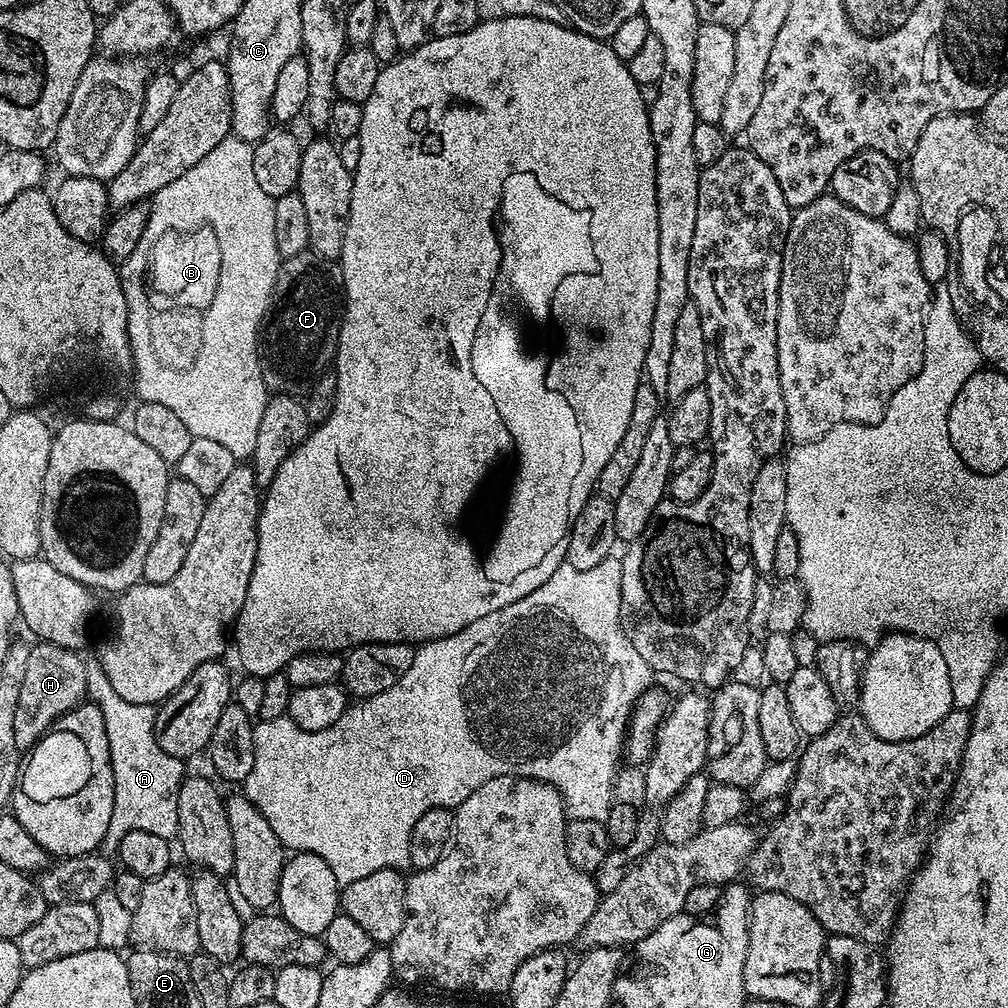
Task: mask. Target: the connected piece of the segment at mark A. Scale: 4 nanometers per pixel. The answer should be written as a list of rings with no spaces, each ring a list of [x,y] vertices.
[[[89,659],[85,670],[88,688],[86,696],[98,706],[98,710],[102,710],[102,722],[106,722],[106,742],[110,742],[110,766],[114,770],[114,814],[104,835],[103,851],[115,853],[122,838],[126,838],[126,834],[132,830],[146,830],[149,834],[158,834],[158,838],[171,841],[178,833],[178,790],[186,775],[185,761],[179,756],[166,754],[166,750],[158,746],[156,708],[153,705],[126,702],[126,698],[122,698],[114,691],[114,686],[110,686],[110,678],[106,678],[99,659]]]

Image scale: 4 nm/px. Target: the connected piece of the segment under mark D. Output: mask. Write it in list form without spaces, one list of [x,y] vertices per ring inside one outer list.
[[[616,554],[598,562],[598,566],[590,566],[588,570],[580,570],[575,568],[573,564],[565,562],[561,564],[558,570],[554,570],[554,574],[550,574],[550,578],[546,578],[546,582],[542,582],[542,586],[538,586],[538,590],[526,594],[526,598],[518,598],[518,602],[510,602],[510,606],[502,606],[502,610],[494,610],[494,614],[486,614],[482,618],[478,618],[478,622],[470,622],[470,626],[466,626],[454,634],[443,636],[437,640],[425,640],[423,644],[416,648],[414,663],[410,666],[410,670],[406,670],[406,674],[402,674],[402,678],[398,678],[398,682],[394,682],[394,686],[390,686],[390,690],[382,690],[382,694],[374,694],[369,700],[353,703],[342,714],[342,718],[338,718],[338,722],[334,722],[334,726],[330,726],[326,730],[307,732],[296,725],[288,716],[270,718],[269,720],[257,719],[254,724],[254,767],[242,782],[243,795],[247,796],[251,804],[256,805],[257,810],[266,818],[266,822],[270,822],[270,830],[274,830],[274,834],[278,834],[278,838],[284,844],[285,849],[291,850],[293,853],[318,854],[324,859],[326,866],[330,866],[330,870],[334,870],[334,878],[341,886],[354,882],[358,878],[366,878],[366,874],[374,874],[374,870],[382,870],[383,868],[407,869],[409,867],[408,859],[410,858],[410,834],[414,830],[414,822],[418,822],[418,818],[422,818],[422,814],[426,814],[426,810],[431,808],[456,809],[459,804],[466,802],[466,798],[470,798],[470,794],[474,794],[474,790],[478,790],[478,786],[482,786],[482,782],[490,782],[490,778],[521,776],[531,780],[540,780],[544,784],[553,784],[560,791],[560,797],[564,800],[564,811],[569,820],[598,820],[602,822],[610,814],[614,803],[612,791],[616,788],[616,767],[619,766],[620,756],[622,760],[622,753],[626,748],[626,729],[632,707],[636,705],[640,695],[648,691],[653,683],[652,679],[654,679],[651,666],[646,662],[646,658],[642,658],[642,654],[638,654],[638,650],[634,650],[634,646],[630,646],[630,638],[626,638],[624,626],[620,623],[620,599],[622,598],[622,566],[620,562],[621,557]]]

